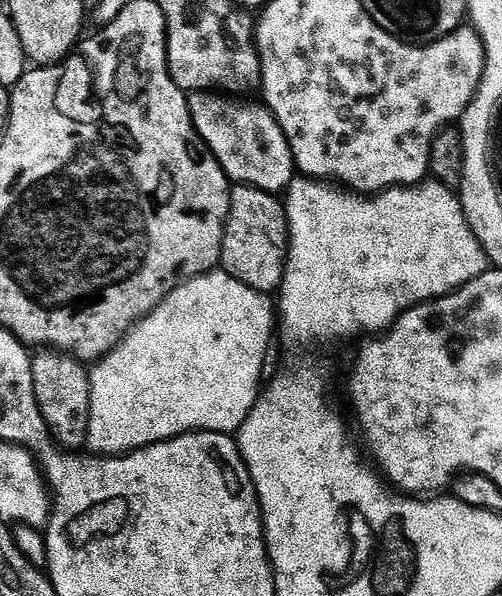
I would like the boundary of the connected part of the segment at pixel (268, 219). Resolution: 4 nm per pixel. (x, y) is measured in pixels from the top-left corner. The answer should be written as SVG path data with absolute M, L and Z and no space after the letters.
M235 186L230 192L230 216L222 242L221 270L252 289L274 293L282 286L289 251L290 226L283 200L277 194L254 186Z

